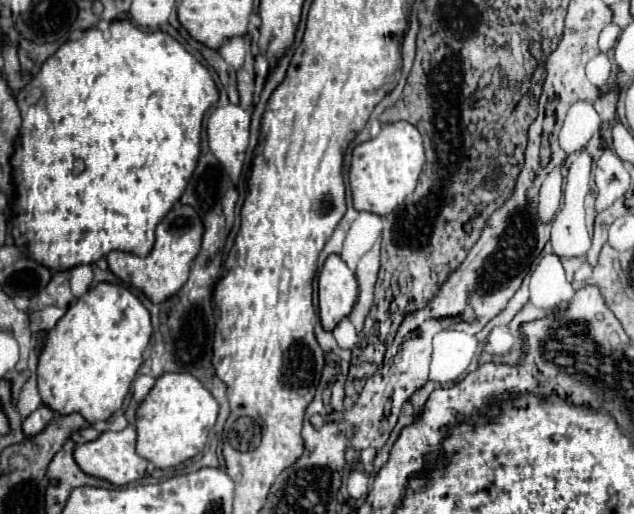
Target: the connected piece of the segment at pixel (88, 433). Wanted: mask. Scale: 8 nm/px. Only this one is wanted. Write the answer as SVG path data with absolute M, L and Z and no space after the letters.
M87 426L87 428L77 430L77 432L71 436L71 440L75 440L75 442L81 442L81 440L89 442L89 440L95 440L97 436L99 436L99 432L97 432L93 426Z

